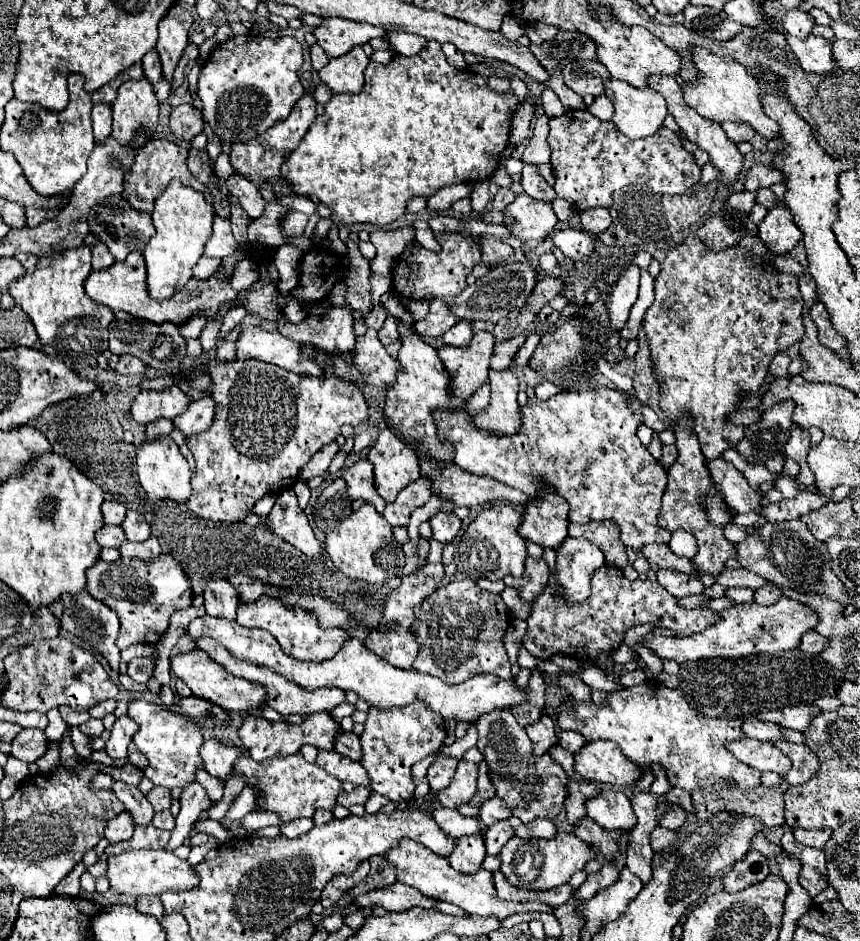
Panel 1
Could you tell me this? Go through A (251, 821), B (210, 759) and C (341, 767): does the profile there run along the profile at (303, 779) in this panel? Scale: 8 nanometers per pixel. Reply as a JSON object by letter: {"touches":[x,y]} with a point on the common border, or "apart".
{"A":{"touches":[271,811]},"B":{"touches":[236,760]},"C":{"touches":[327,772]}}

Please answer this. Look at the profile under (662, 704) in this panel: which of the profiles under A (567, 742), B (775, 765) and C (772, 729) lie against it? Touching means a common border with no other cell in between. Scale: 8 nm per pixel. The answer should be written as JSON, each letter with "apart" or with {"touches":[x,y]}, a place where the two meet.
{"A":{"touches":[575,730]},"B":{"touches":[739,759]},"C":{"touches":[740,727]}}

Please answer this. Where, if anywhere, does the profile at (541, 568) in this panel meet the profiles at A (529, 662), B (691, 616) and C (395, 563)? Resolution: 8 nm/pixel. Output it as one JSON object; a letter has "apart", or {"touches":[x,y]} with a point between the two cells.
{"A":"apart","B":{"touches":[542,590]},"C":"apart"}

